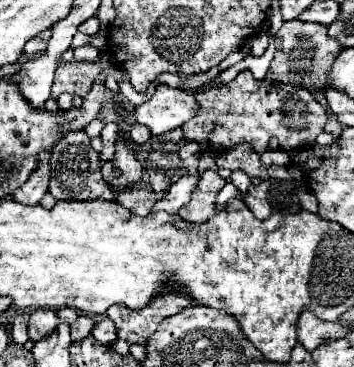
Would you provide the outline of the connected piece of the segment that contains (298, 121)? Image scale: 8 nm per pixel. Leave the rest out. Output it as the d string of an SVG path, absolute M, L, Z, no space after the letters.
M249 69L240 71L227 85L198 93L196 103L200 109L182 125L182 133L186 141L194 141L200 147L198 155L212 159L218 159L226 149L242 141L250 143L254 151L264 153L272 137L280 141L280 149L310 147L328 121L326 109L306 87L258 81Z

